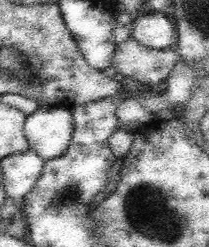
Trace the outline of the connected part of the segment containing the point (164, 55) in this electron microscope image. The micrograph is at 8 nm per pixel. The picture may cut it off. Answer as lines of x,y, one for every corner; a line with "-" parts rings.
129,37
117,45
112,66
125,78
134,79
141,88
153,89
169,76
178,60
182,61
182,58
174,46
157,50

